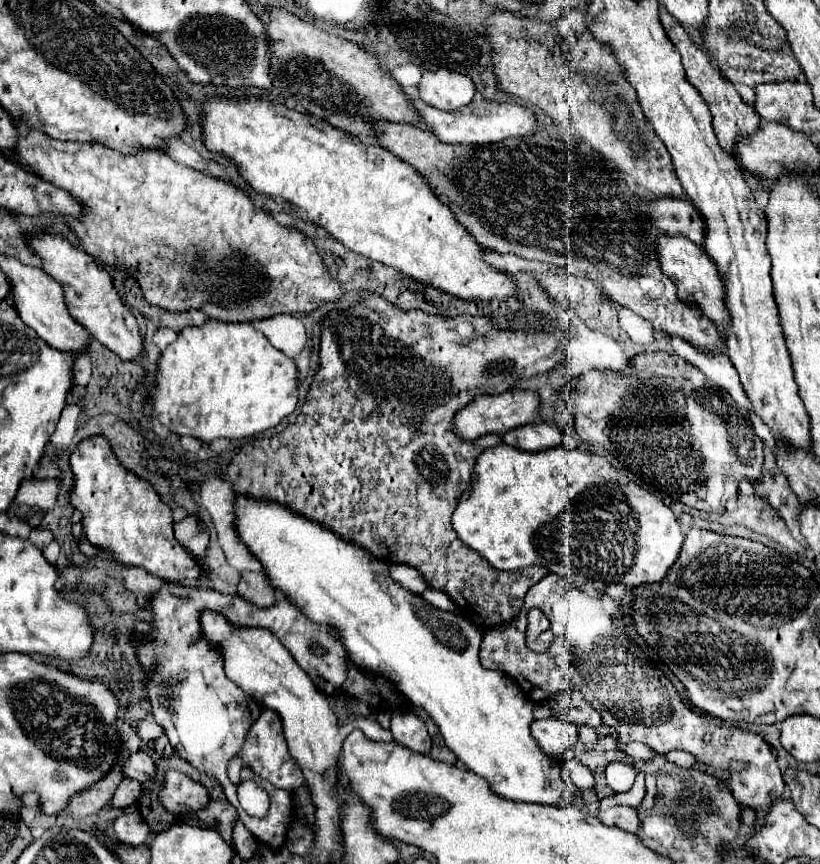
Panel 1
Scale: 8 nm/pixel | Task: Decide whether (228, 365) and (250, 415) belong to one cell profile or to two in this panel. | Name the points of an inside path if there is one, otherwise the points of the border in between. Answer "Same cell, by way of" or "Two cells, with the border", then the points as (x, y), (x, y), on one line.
Same cell, by way of (246, 394), (260, 407)

